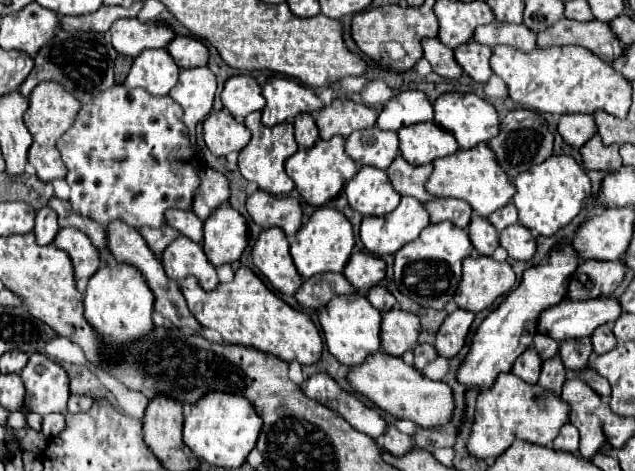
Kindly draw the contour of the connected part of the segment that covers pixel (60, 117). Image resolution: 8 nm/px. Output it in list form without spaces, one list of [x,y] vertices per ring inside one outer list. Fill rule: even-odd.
[[[43,82],[43,84],[35,86],[35,90],[31,92],[29,108],[23,116],[27,128],[33,136],[33,144],[29,148],[27,160],[35,168],[35,174],[41,182],[51,182],[55,178],[65,178],[67,170],[65,170],[65,164],[63,164],[63,160],[61,160],[61,156],[55,148],[55,142],[75,120],[75,114],[79,112],[79,106],[81,106],[81,102],[73,94],[67,94],[67,90],[63,90],[63,86],[59,86],[59,82]]]

